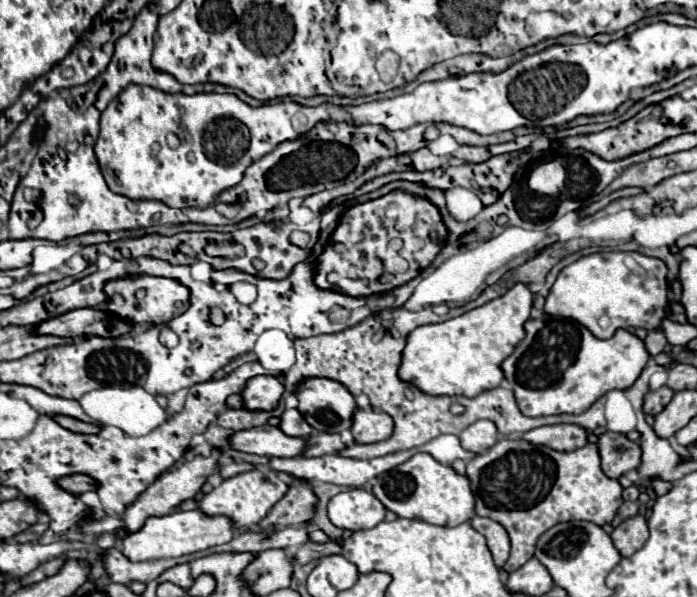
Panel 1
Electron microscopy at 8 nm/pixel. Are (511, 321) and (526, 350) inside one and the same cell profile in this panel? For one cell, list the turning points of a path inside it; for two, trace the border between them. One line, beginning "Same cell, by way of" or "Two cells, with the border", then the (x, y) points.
Two cells, with the border (505, 383), (501, 363), (513, 353), (515, 347), (525, 338), (524, 326), (531, 318)

